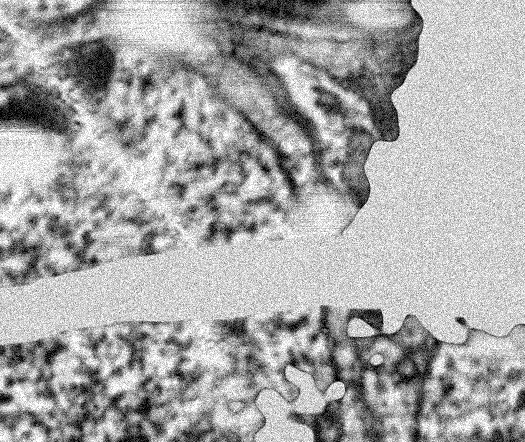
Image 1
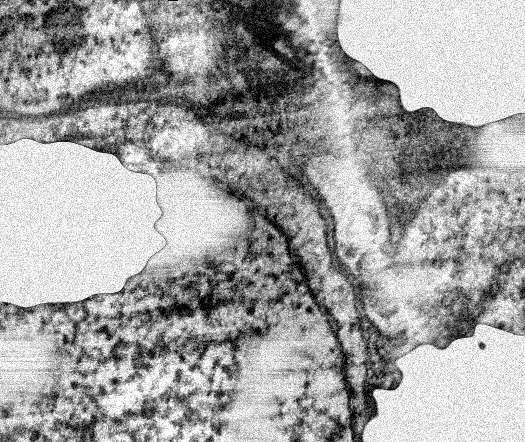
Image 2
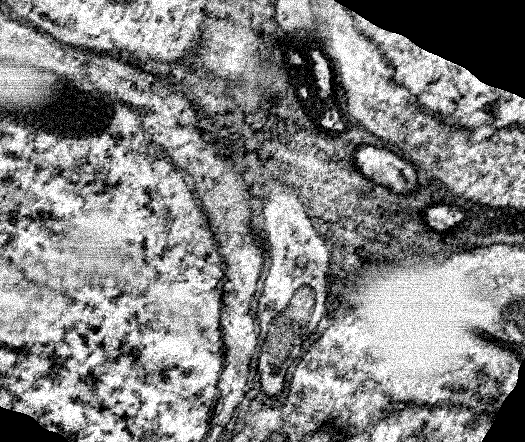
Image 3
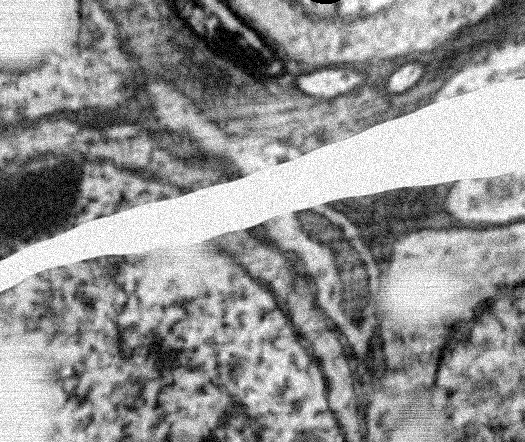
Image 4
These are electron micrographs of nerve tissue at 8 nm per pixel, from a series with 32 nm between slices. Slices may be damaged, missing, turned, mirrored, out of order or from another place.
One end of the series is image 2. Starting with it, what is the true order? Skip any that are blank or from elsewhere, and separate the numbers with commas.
2, 3, 1, 4

